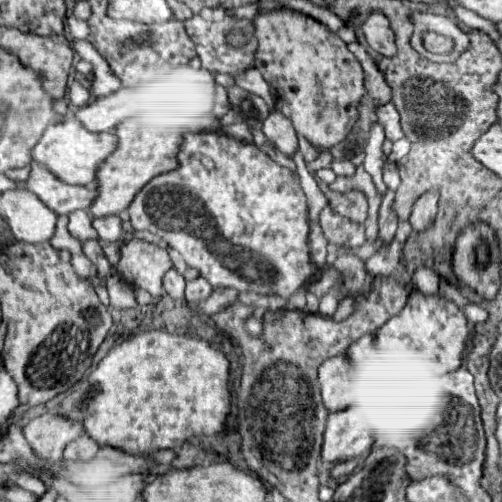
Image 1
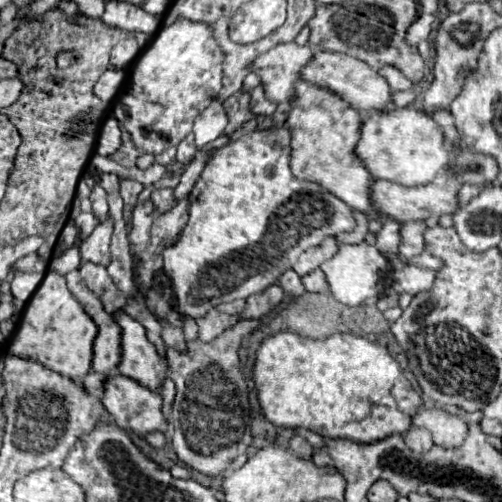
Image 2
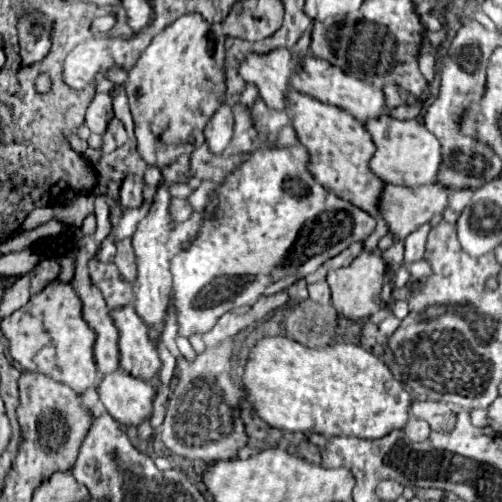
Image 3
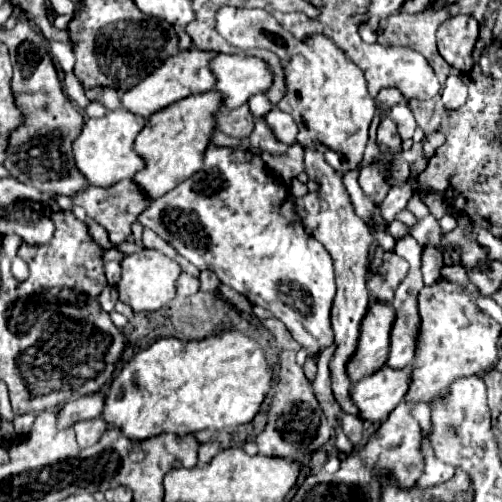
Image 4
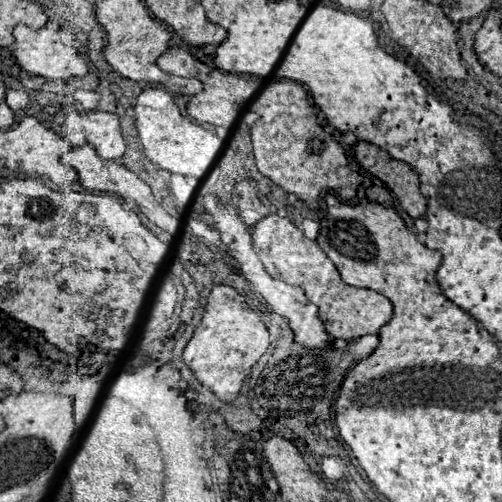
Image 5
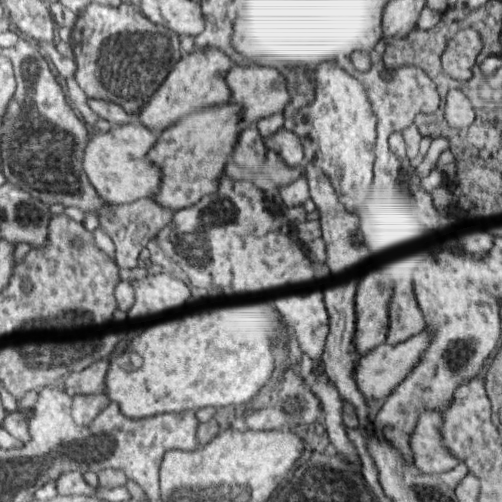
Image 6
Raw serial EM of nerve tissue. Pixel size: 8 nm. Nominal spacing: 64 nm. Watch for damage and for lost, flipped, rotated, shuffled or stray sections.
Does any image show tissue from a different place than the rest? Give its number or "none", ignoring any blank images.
5

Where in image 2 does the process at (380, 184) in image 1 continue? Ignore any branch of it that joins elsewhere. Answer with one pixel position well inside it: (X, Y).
(110, 142)

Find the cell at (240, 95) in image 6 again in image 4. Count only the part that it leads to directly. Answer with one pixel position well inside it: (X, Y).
(237, 76)

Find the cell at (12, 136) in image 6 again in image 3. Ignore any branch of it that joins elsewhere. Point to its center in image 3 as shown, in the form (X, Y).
(468, 163)

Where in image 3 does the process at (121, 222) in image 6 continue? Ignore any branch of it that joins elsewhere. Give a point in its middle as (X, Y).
(404, 208)

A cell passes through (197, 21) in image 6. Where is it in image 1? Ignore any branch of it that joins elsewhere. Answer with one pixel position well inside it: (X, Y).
(134, 0)

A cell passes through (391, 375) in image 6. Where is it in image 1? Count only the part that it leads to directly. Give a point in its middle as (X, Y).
(347, 435)

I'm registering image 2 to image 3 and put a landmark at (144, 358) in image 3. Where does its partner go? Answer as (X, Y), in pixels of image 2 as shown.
(138, 360)

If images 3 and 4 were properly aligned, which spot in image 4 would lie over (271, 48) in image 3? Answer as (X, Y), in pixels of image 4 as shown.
(222, 56)

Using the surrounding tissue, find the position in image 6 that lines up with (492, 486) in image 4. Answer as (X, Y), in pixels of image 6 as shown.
(491, 482)

